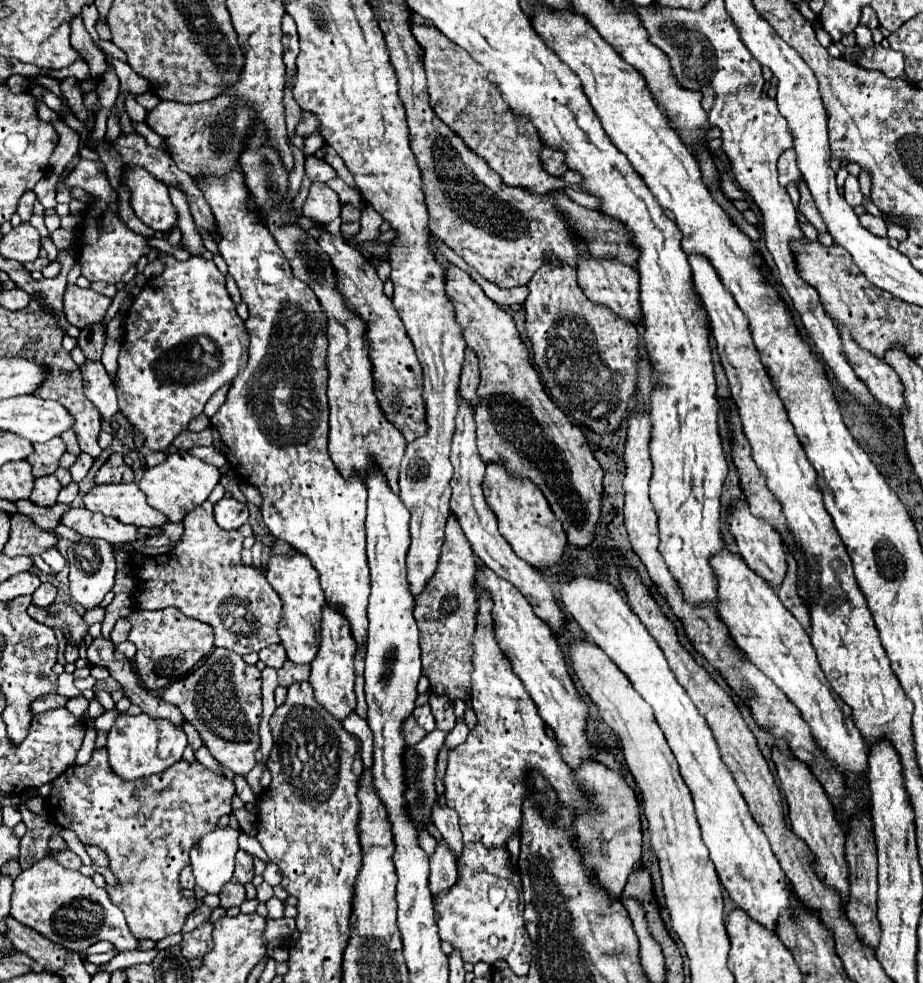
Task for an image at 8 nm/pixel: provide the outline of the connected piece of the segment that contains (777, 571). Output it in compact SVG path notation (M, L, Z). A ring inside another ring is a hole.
M739 499L735 503L735 509L733 509L731 517L729 517L727 527L733 533L733 537L737 541L737 547L739 547L739 555L745 559L747 567L751 571L755 571L759 577L763 577L773 589L777 589L785 579L787 559L785 559L781 537L775 533L775 529L771 525L767 525L765 521L759 521L757 517L753 517L749 513L749 505L743 499Z

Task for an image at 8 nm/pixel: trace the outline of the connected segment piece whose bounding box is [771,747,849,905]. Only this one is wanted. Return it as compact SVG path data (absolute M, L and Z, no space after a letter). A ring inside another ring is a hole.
M773 747L771 755L775 767L777 767L777 777L781 781L781 789L785 793L787 805L789 805L789 819L793 833L807 843L807 847L813 851L817 863L815 871L819 873L821 881L829 883L841 893L843 905L849 901L849 881L847 881L847 863L845 863L845 829L837 821L835 811L827 799L825 789L821 783L813 777L813 773L807 769L805 763L797 761L795 757L785 757L777 747Z

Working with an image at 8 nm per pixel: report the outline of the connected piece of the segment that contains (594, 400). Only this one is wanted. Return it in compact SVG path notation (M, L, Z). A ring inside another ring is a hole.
M551 251L545 253L545 263L533 275L527 287L529 297L523 303L527 313L527 335L533 343L535 365L541 371L541 379L549 395L573 421L579 421L595 433L613 433L621 419L627 417L629 401L637 389L637 327L613 315L609 307L589 301L577 285L575 269L561 263Z

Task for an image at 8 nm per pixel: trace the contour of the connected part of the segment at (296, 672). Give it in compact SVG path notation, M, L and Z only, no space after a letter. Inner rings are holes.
M287 659L283 667L277 671L277 675L279 685L289 687L293 683L309 679L309 665L297 665Z

